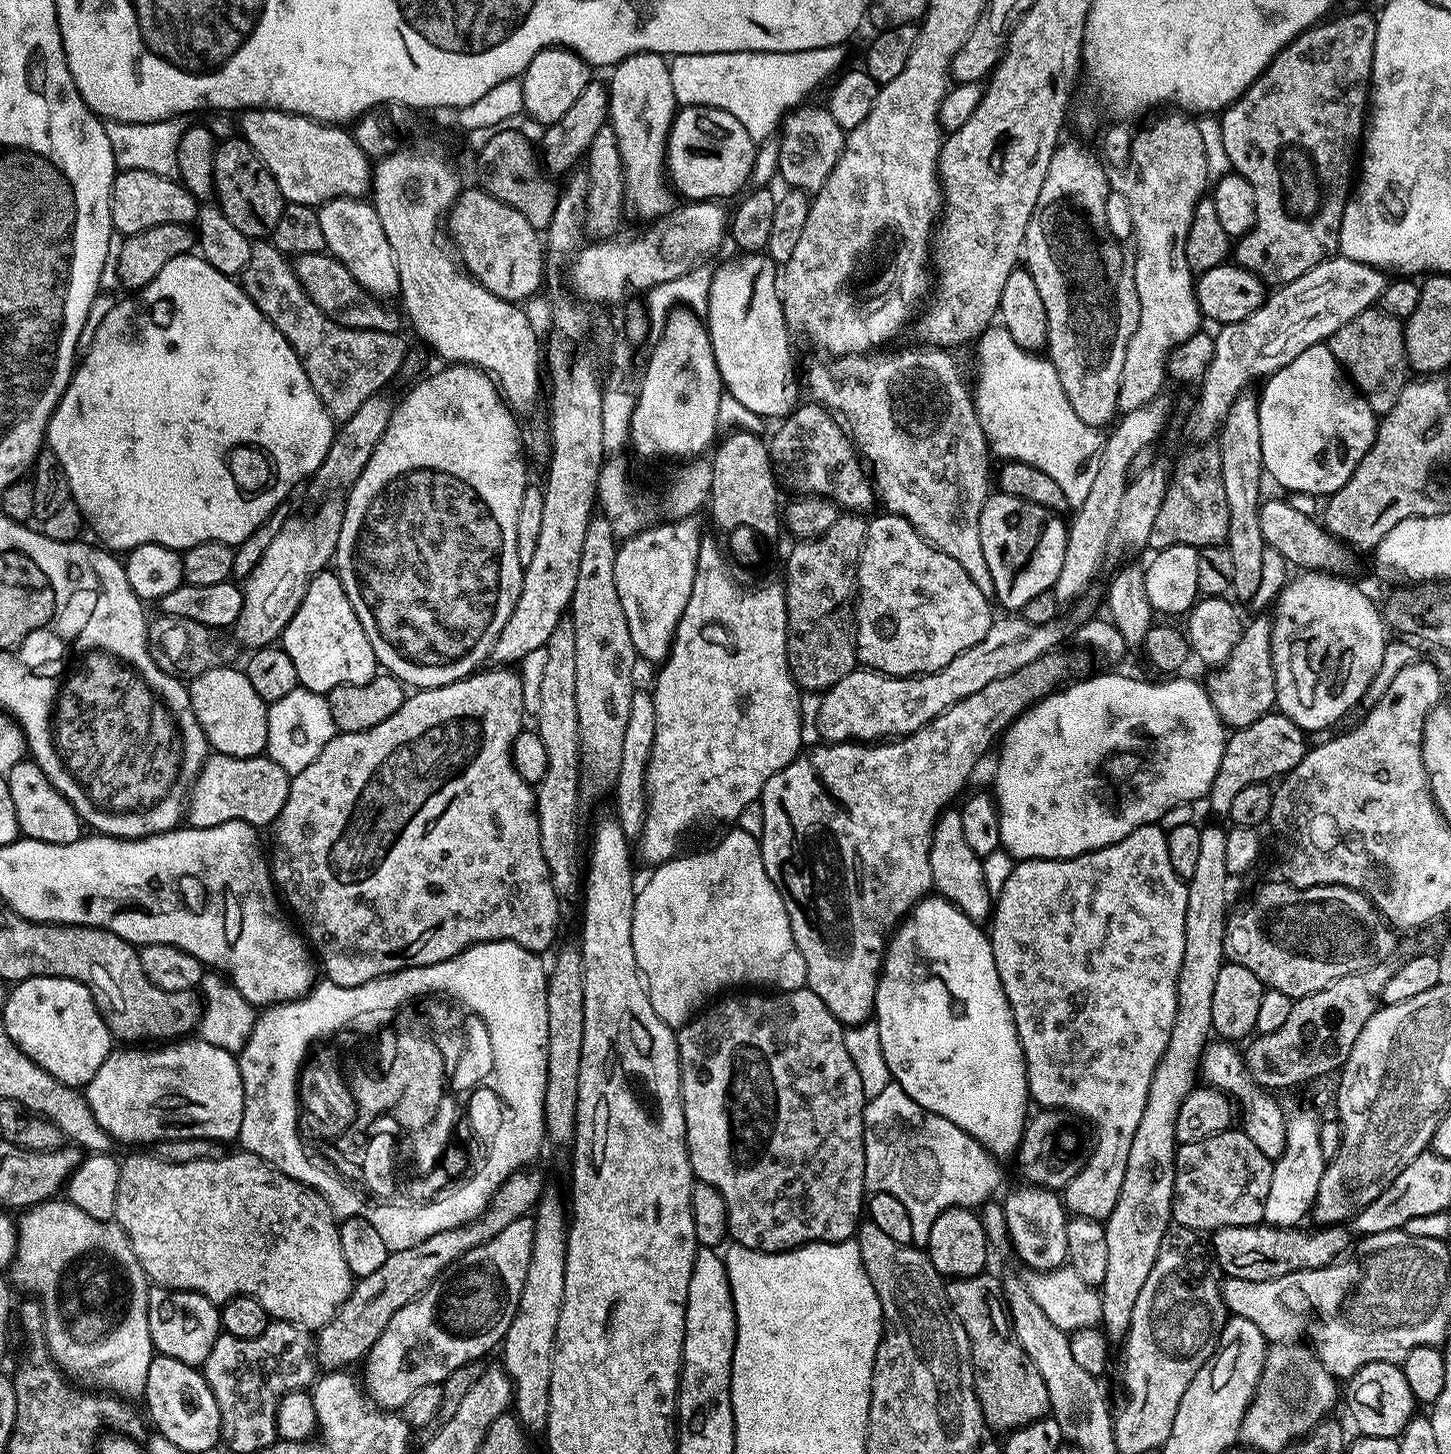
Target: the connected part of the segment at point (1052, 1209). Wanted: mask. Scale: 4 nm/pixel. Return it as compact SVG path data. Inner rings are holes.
M1020 1186L1002 1200L1004 1224L1008 1227L1011 1247L1016 1247L1020 1260L1032 1270L1051 1270L1061 1267L1068 1260L1066 1250L1066 1215L1063 1199L1053 1189Z

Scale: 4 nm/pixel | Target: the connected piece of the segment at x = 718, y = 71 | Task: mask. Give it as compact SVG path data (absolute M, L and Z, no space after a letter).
M839 44L797 52L719 52L671 57L668 69L677 105L706 106L734 114L754 141L777 135L789 112L801 107L808 94L835 68L843 69L845 49Z

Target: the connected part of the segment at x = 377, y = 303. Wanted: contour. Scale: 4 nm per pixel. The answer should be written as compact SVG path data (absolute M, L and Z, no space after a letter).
M327 251L295 257L294 267L298 282L304 287L306 294L314 302L314 306L318 306L318 310L322 310L322 314L326 314L334 322L338 322L347 328L361 328L375 332L399 333L401 331L401 313L397 309L396 313L388 305L391 303L367 292L356 281L354 274L350 274L350 270L346 270L346 266L342 266L342 262L335 260Z

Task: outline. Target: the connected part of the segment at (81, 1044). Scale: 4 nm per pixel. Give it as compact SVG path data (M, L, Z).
M35 976L19 981L13 988L16 989L9 994L2 1016L6 1034L58 1082L83 1089L114 1048L113 1034L96 1006L92 989L57 976Z

